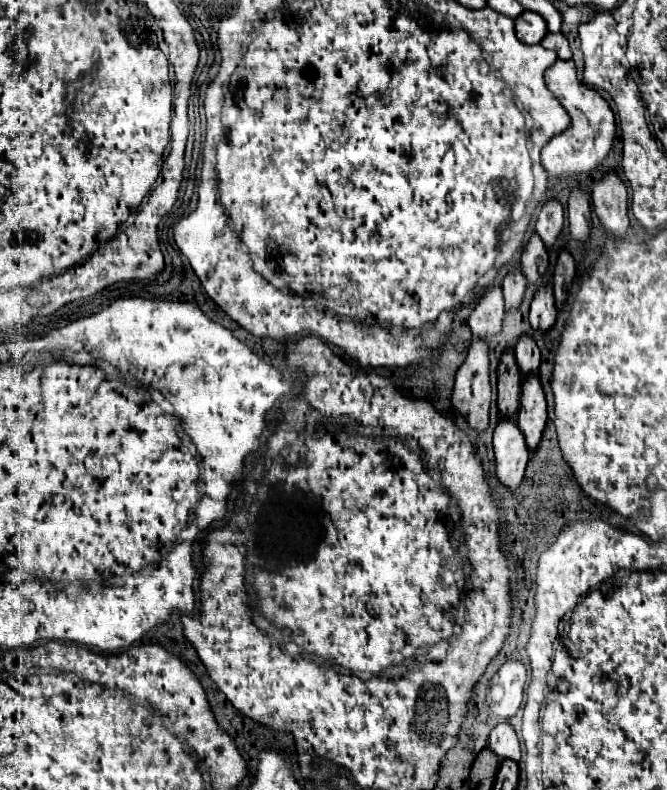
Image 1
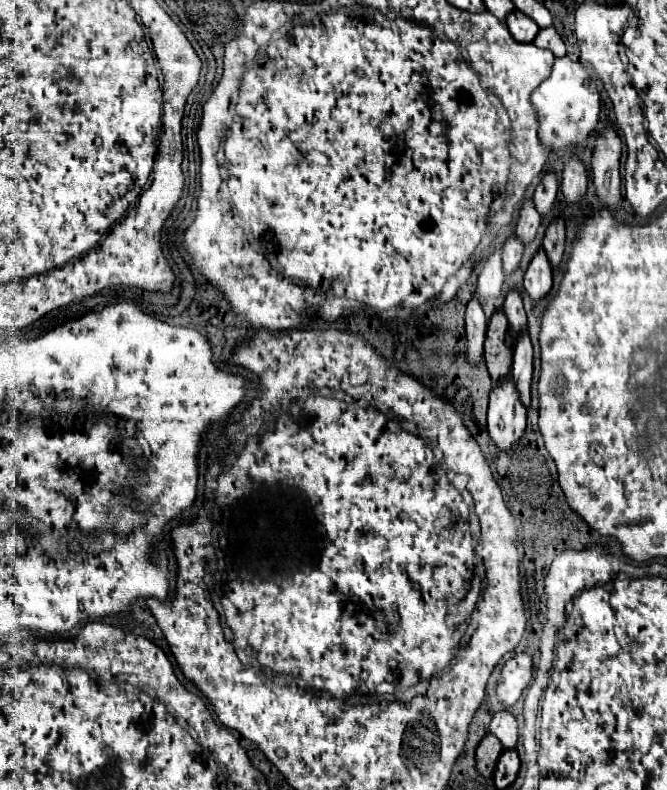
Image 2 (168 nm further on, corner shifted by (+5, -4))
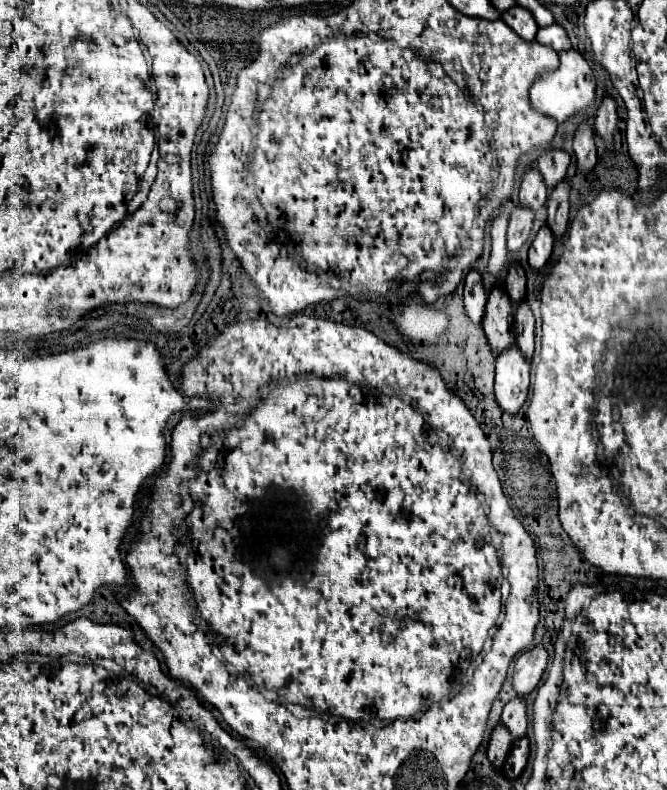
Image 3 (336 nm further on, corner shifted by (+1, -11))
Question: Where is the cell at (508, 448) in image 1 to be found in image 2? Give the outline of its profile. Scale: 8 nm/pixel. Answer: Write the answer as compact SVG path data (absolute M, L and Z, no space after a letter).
M511 379L501 381L489 393L487 429L501 451L513 449L525 431L525 405Z

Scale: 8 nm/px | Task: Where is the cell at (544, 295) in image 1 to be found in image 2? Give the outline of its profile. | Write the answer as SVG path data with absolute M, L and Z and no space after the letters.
M543 247L537 249L537 253L533 255L527 273L525 273L525 291L531 295L531 299L541 299L549 293L551 289L551 263L543 251Z

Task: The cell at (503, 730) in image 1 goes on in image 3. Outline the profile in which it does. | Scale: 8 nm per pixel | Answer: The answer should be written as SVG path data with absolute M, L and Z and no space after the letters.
M521 698L511 700L501 714L501 722L507 726L509 734L513 738L523 738L525 730L527 730L527 712L525 712L525 704Z

